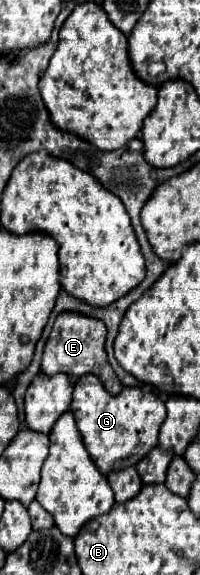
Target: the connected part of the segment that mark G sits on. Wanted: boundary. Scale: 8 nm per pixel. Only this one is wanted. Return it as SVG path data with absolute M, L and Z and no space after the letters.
M86 374L76 380L70 412L76 418L82 442L102 474L132 468L158 444L158 432L164 422L164 400L146 388L124 388L118 396L104 390L100 378Z

